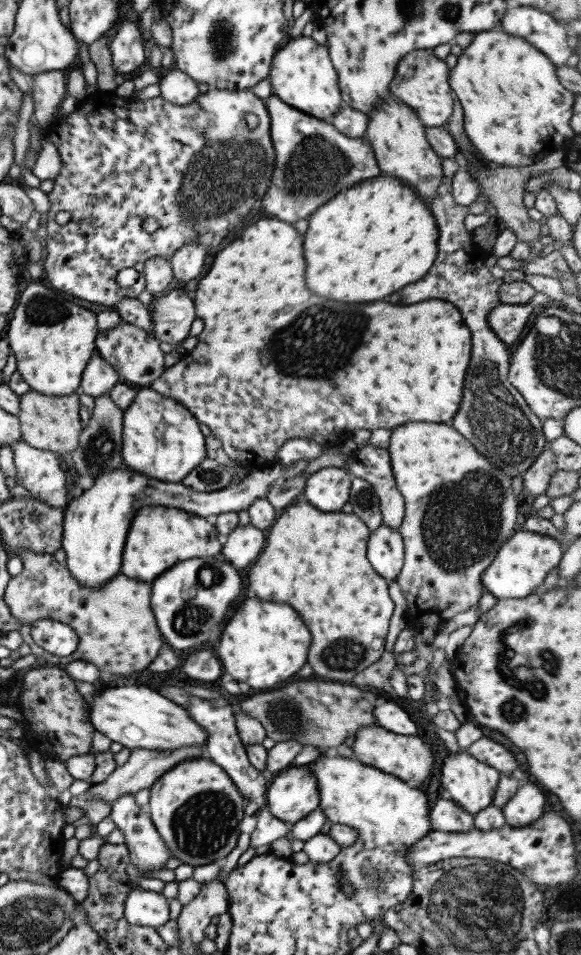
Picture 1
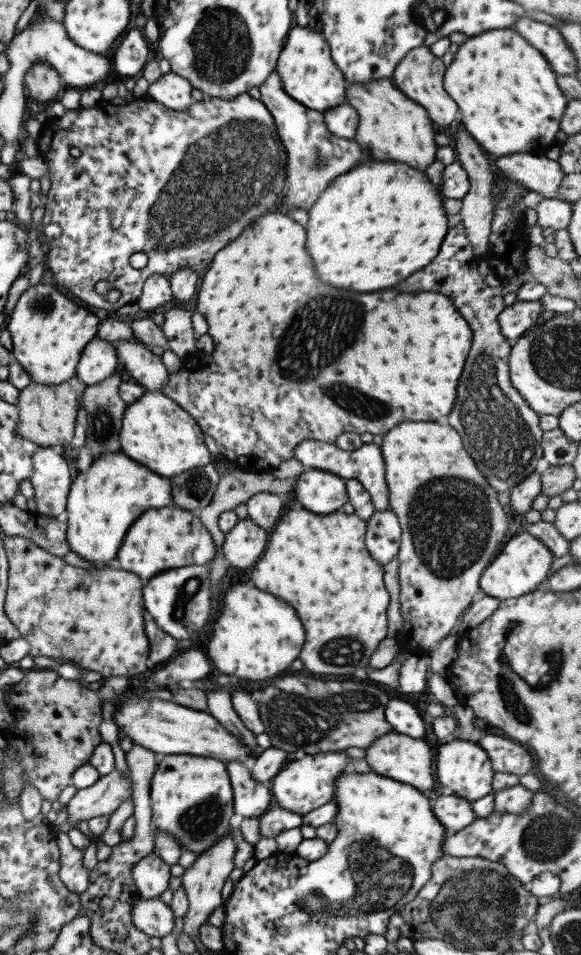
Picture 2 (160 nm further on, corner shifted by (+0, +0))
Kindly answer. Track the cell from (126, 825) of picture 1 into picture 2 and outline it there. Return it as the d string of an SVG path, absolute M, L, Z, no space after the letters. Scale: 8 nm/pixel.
M151 852L137 861L131 869L131 879L135 883L138 898L153 900L167 889L171 866L165 865L155 853Z

